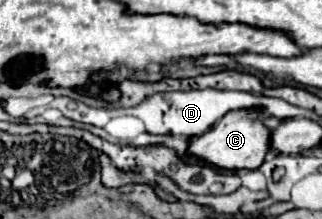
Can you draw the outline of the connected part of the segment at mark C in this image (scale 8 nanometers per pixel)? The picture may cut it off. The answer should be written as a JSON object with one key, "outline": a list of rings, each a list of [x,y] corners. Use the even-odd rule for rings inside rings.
{"outline":[[[233,110],[221,118],[209,132],[191,138],[189,154],[203,158],[225,170],[255,170],[265,162],[265,156],[271,152],[271,128],[265,126],[261,110]]]}

